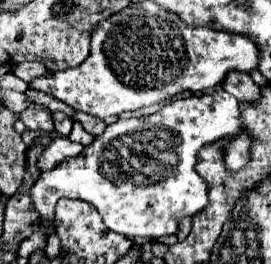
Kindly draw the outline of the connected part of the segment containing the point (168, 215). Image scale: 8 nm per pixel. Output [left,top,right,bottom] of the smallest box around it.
[29,89,253,237]

